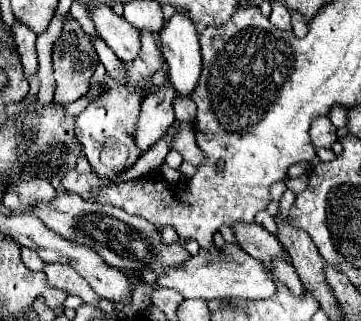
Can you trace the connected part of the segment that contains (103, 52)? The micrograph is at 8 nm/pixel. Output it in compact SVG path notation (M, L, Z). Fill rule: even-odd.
M90 37L90 41L92 41L94 49L96 49L96 55L98 55L100 63L106 67L106 71L112 77L116 77L116 79L126 81L126 74L120 69L120 59L114 55L114 51L102 39L98 39L98 37Z

